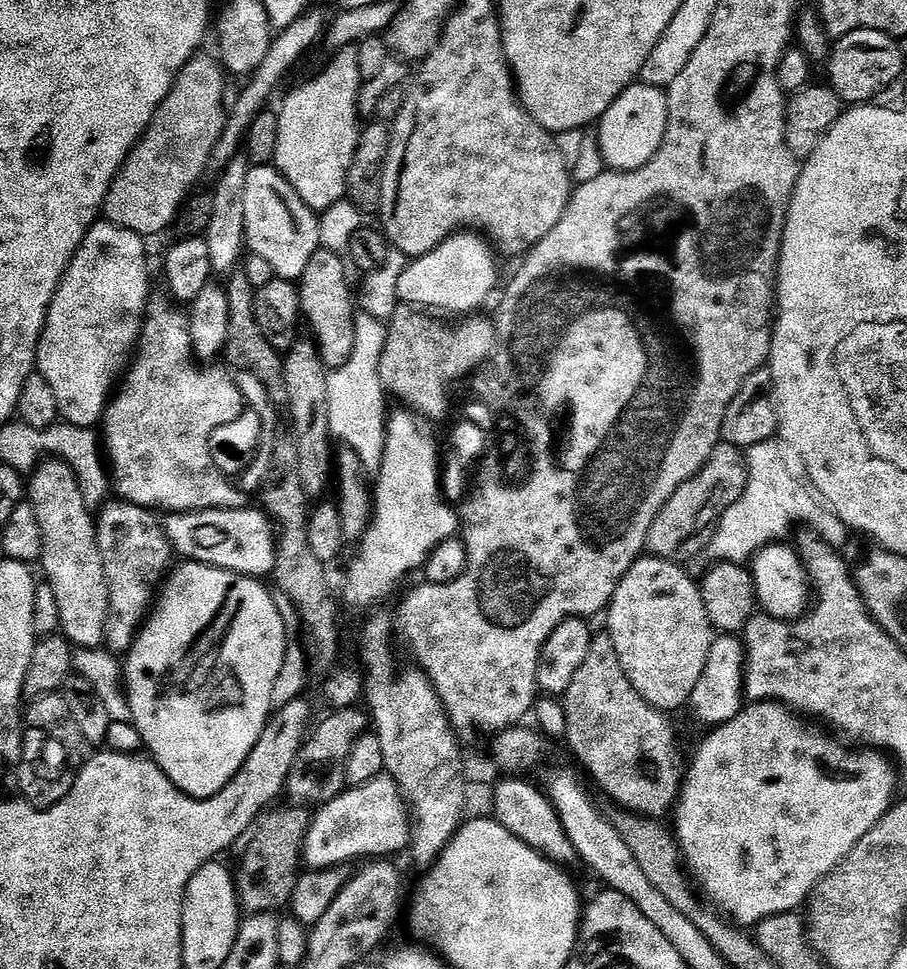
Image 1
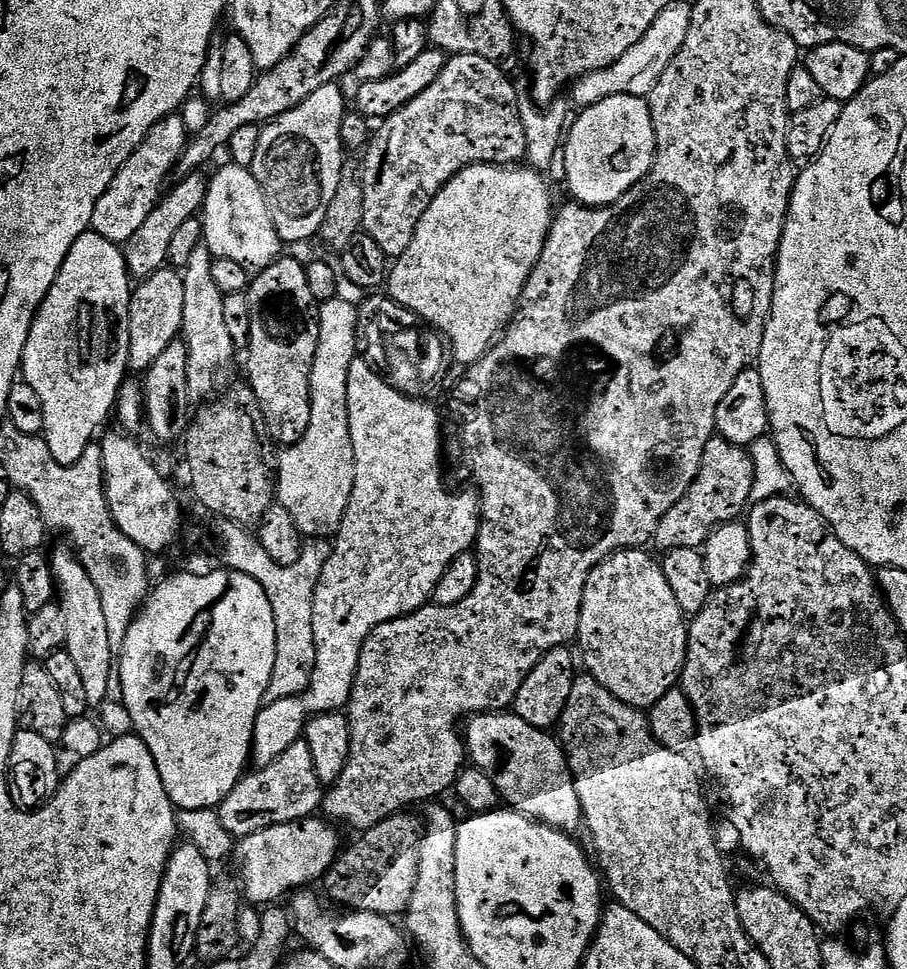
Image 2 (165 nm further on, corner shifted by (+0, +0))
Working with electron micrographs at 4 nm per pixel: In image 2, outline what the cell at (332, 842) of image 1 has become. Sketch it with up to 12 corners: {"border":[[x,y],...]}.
{"border":[[308,817],[234,837],[227,859],[256,904],[321,881],[340,853]]}

